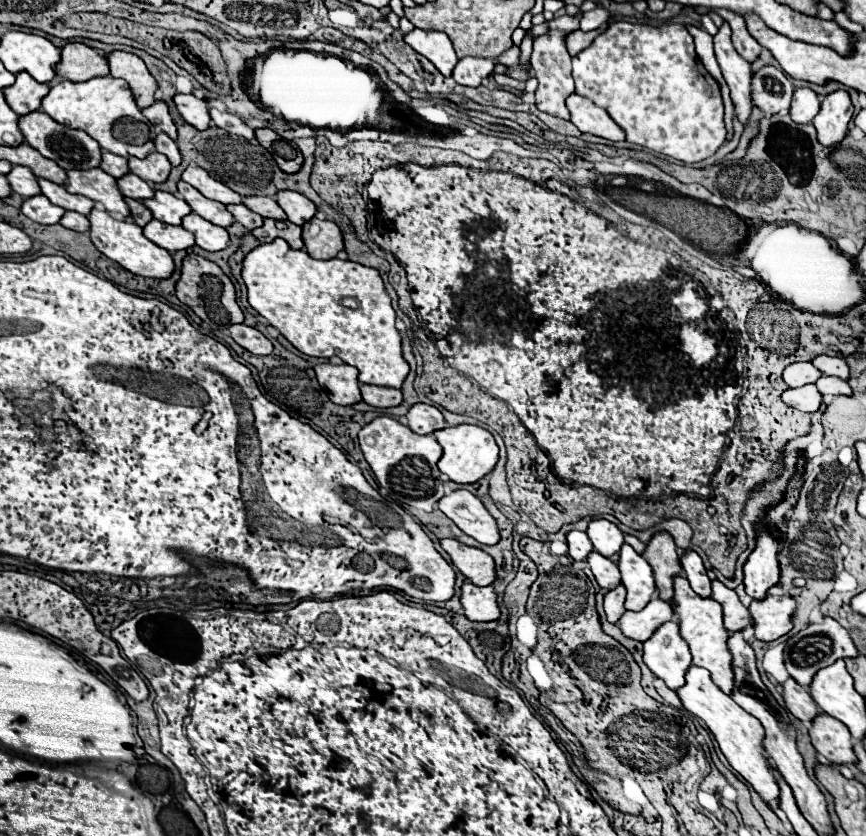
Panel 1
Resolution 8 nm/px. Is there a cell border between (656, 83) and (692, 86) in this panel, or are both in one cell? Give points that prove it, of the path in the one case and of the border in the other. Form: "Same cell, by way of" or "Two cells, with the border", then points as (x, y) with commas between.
Same cell, by way of (671, 70)

